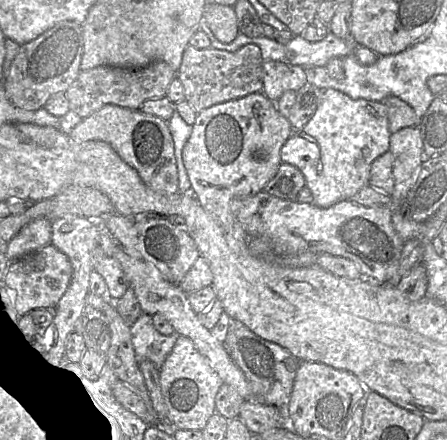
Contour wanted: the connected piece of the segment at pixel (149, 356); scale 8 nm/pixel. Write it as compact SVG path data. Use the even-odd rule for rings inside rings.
M140 313L128 326L135 359L145 358L153 365L159 363L177 336L160 334L151 324L151 315L145 313Z

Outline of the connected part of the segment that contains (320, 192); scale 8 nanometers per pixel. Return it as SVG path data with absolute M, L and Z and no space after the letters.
M329 88L324 90L321 102L309 121L301 128L301 130L293 130L292 135L285 141L281 147L280 158L282 163L293 165L301 171L305 179L305 187L311 192L312 204L320 207L327 207L339 200L352 199L360 189L369 186L368 182L371 165L378 156L389 150L390 136L387 108L381 102L365 99L352 99L340 91Z

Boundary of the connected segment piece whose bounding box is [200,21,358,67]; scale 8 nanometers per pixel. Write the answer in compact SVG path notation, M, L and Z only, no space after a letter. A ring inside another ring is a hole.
M202 21L200 25L200 30L202 30L208 36L210 41L209 47L219 50L234 52L244 45L255 44L261 50L263 61L273 60L291 65L298 65L301 67L318 67L318 66L325 67L325 65L330 59L343 58L344 56L353 53L353 50L358 45L355 41L345 41L344 39L337 37L330 31L328 31L326 37L321 41L309 42L305 40L301 35L295 35L286 44L281 44L277 42L275 39L270 39L264 36L251 38L239 32L236 38L232 42L226 44L218 41L210 31L210 29L202 23Z

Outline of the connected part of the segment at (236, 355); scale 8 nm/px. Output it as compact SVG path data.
M229 319L223 346L245 375L258 401L263 401L266 405L275 408L286 406L300 362L296 357L279 344L258 336L236 319Z

